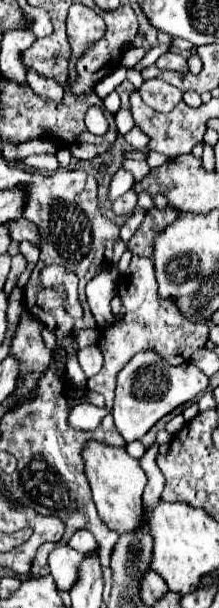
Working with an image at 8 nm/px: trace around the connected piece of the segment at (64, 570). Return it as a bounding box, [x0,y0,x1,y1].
[49,545,83,589]

